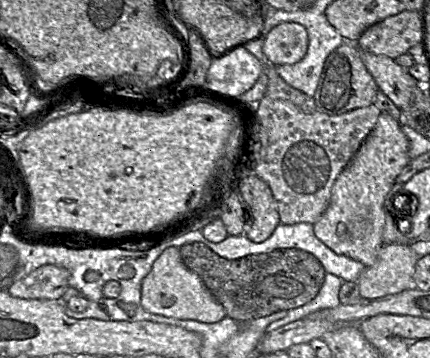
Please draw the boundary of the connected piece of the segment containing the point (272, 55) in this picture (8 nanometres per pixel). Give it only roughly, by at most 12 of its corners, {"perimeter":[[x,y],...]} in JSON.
{"perimeter":[[296,22],[269,31],[262,50],[272,65],[295,64],[308,50]]}

